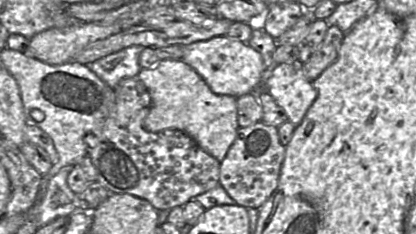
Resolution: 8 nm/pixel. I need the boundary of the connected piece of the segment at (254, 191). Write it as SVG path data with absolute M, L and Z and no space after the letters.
M263 121L239 127L236 139L220 163L220 185L237 205L259 209L277 188L285 151L276 127Z

